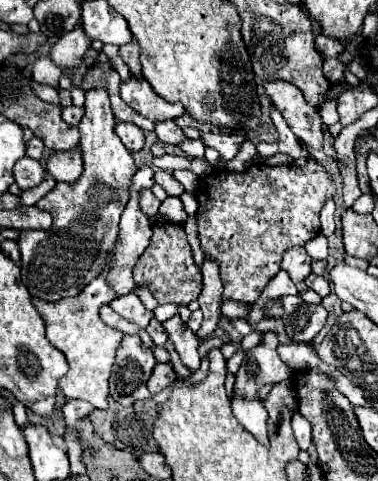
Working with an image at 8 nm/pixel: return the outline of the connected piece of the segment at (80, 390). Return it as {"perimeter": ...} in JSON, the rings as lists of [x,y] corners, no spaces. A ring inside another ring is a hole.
{"perimeter":[[[114,253],[108,257],[108,267],[104,267],[104,273],[96,277],[92,283],[88,283],[88,287],[84,287],[76,297],[60,299],[54,303],[36,297],[32,299],[36,311],[44,319],[48,341],[64,353],[70,367],[68,373],[58,381],[60,391],[66,395],[66,399],[84,399],[98,409],[108,407],[108,373],[112,369],[116,347],[120,345],[122,339],[120,331],[112,331],[110,327],[106,327],[98,315],[98,309],[110,303],[112,297],[116,297],[104,279],[112,263],[114,263]]]}

